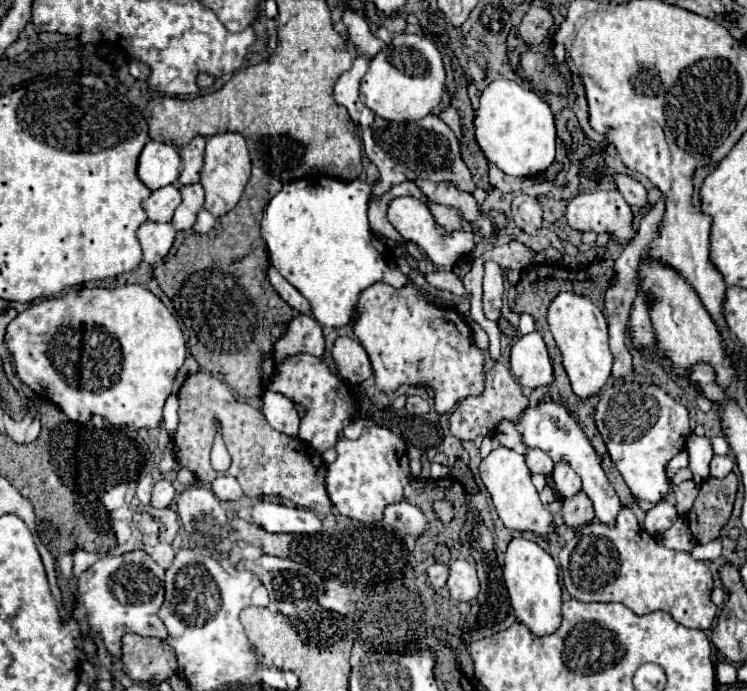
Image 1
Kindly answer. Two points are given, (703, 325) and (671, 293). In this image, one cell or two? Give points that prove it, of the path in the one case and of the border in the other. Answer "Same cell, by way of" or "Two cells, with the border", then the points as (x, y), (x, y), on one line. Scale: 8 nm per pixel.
Same cell, by way of (688, 308)

